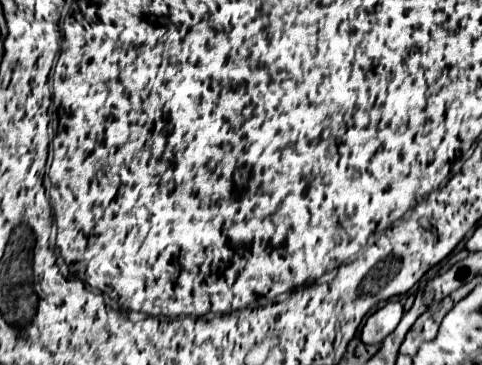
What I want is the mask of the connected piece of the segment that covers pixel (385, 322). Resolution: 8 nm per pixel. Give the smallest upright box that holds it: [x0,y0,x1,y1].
[362,302,404,344]

